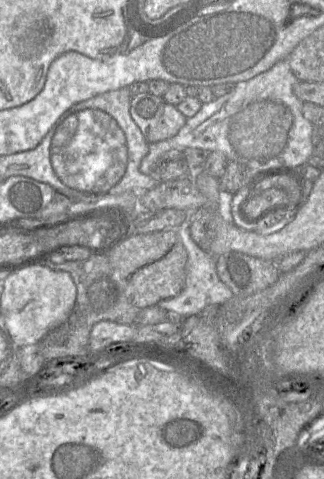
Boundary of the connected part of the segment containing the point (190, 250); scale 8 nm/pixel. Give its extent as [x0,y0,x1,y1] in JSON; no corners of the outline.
[157,217,235,318]

